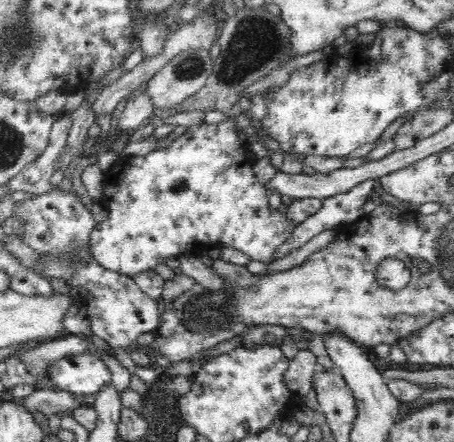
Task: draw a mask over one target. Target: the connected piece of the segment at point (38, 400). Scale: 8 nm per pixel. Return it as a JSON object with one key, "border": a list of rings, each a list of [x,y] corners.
{"border":[[[36,388],[28,397],[20,401],[24,411],[34,416],[36,413],[45,417],[59,411],[72,411],[82,405],[78,394],[65,390],[50,390]]]}

